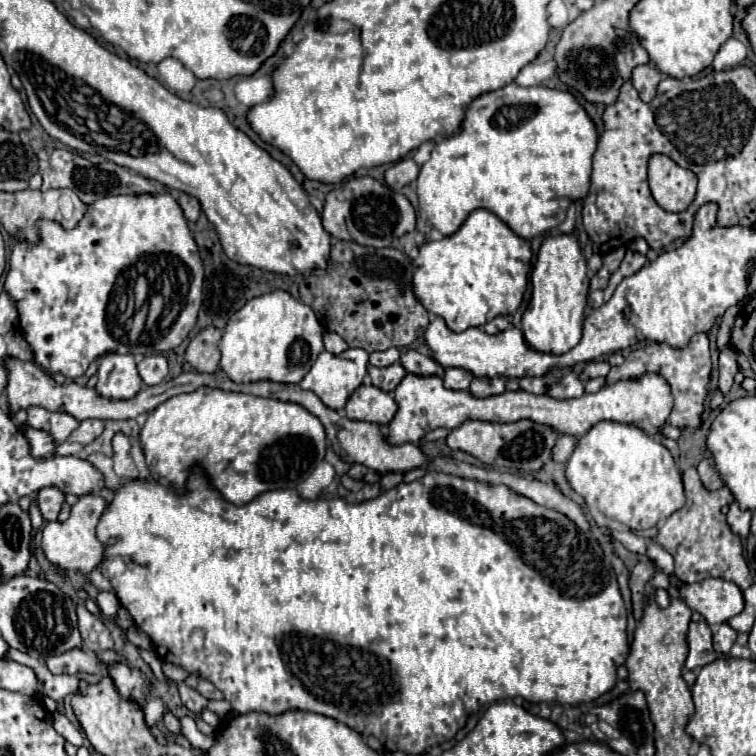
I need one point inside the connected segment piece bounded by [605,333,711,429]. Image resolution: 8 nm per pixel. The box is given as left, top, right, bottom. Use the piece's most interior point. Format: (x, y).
(686, 370)

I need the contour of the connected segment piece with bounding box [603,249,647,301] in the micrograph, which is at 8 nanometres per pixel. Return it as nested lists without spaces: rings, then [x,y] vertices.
[[[627,249],[623,263],[621,263],[621,265],[619,265],[619,269],[611,275],[609,285],[607,285],[607,287],[605,287],[605,291],[603,291],[603,293],[605,293],[605,301],[609,301],[609,297],[613,295],[615,287],[621,283],[621,279],[625,279],[625,277],[629,277],[629,275],[637,273],[645,263],[647,263],[647,257],[645,257],[645,255],[641,255],[641,253],[637,253],[637,251]]]

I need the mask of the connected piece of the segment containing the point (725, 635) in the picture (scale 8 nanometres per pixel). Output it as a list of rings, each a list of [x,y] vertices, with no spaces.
[[[723,623],[723,625],[719,625],[717,633],[713,635],[713,647],[715,647],[715,651],[719,651],[719,653],[729,653],[729,649],[731,649],[733,643],[735,643],[735,639],[737,639],[737,631],[735,631],[731,625]]]

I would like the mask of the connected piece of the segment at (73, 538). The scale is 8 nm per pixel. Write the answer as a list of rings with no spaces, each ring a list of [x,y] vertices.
[[[81,495],[73,505],[71,505],[71,515],[67,521],[47,521],[41,533],[41,549],[45,557],[67,569],[67,571],[79,571],[79,573],[89,573],[93,571],[101,561],[103,561],[103,549],[105,545],[97,541],[95,537],[95,523],[99,521],[101,513],[105,511],[107,501],[97,495]]]

